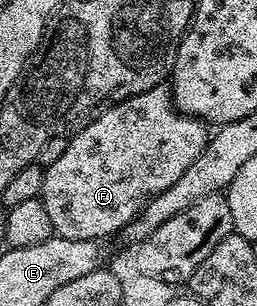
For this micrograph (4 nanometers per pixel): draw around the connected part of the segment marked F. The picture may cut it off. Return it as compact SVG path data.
M159 85L139 95L114 103L96 121L92 121L82 131L69 136L67 149L58 161L44 170L41 200L55 232L65 239L91 239L102 241L105 235L117 236L128 226L168 185L188 170L188 165L200 157L208 138L207 124L191 115L183 115L174 107L170 88Z

